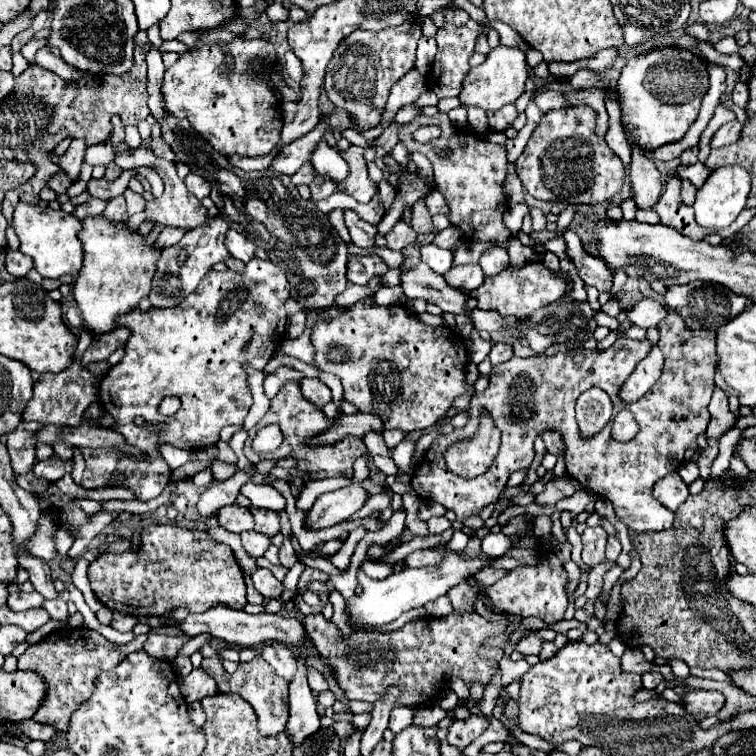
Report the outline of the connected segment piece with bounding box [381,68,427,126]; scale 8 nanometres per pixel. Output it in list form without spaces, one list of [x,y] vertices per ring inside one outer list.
[[[413,68],[405,78],[401,78],[391,88],[391,94],[389,94],[389,100],[387,100],[387,110],[385,110],[381,126],[389,126],[401,106],[413,104],[423,94],[423,90],[427,90],[427,86],[423,86],[425,84],[423,80],[425,80],[425,76],[419,70]]]

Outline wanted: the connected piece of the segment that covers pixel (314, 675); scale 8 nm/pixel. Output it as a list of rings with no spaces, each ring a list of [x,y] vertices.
[[[315,668],[309,670],[309,686],[311,686],[311,690],[313,690],[315,694],[329,690],[329,684],[327,684],[325,676],[323,676],[319,670],[315,670]]]

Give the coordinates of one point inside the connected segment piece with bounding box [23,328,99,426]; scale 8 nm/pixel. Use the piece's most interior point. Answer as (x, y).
(62, 398)

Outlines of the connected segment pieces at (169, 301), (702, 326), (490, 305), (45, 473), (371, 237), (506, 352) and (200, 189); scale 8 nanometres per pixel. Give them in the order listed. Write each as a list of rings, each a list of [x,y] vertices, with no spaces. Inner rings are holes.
[[[215,216],[215,218],[209,218],[209,224],[189,230],[179,244],[165,248],[157,262],[157,272],[153,276],[153,286],[149,294],[151,304],[163,306],[163,308],[173,306],[173,304],[179,304],[191,292],[195,292],[199,280],[211,270],[211,266],[215,262],[223,262],[225,258],[229,258],[229,252],[224,244],[227,230],[229,230],[229,224],[225,224],[221,216]]]
[[[705,282],[705,284],[685,284],[685,286],[667,288],[665,306],[675,310],[685,320],[685,326],[689,330],[713,330],[715,332],[717,328],[733,320],[739,312],[743,312],[743,308],[747,308],[747,300],[745,296],[729,292],[721,284]]]
[[[529,262],[523,268],[507,268],[505,272],[485,278],[485,284],[471,292],[473,298],[477,298],[479,310],[497,310],[501,316],[515,316],[519,320],[529,318],[537,308],[553,304],[559,300],[567,290],[567,284],[557,278],[553,272],[549,272],[543,262]]]
[[[53,454],[51,458],[47,458],[43,462],[37,462],[33,466],[33,472],[37,476],[43,476],[43,478],[55,482],[55,480],[63,478],[65,474],[71,474],[73,472],[73,460],[63,460],[57,454]]]
[[[345,210],[345,224],[349,228],[349,234],[353,238],[353,244],[357,244],[359,248],[371,250],[375,246],[375,236],[377,236],[377,226],[361,220],[355,212]]]
[[[495,344],[489,352],[489,358],[491,358],[491,364],[497,366],[501,362],[507,362],[513,358],[513,346],[511,344]]]
[[[193,172],[185,178],[185,186],[187,186],[187,190],[189,190],[191,194],[195,194],[199,200],[203,200],[205,196],[209,196],[209,190],[211,190],[209,182],[207,182],[205,178],[201,178],[199,174],[193,174]]]

